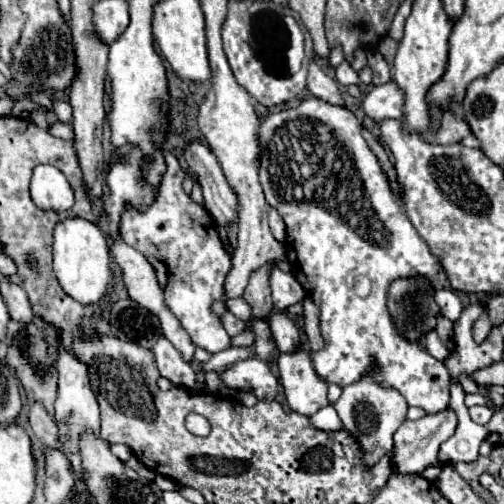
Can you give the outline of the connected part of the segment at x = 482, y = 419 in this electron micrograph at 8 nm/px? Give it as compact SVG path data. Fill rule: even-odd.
M470 407L470 417L474 423L486 425L492 415L494 415L494 407Z

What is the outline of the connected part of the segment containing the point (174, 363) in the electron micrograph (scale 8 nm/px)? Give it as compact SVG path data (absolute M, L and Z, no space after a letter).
M162 337L152 347L152 353L156 357L156 367L160 377L166 377L176 387L192 389L196 385L194 369L186 361L182 361L182 355L174 349L174 345L166 337Z

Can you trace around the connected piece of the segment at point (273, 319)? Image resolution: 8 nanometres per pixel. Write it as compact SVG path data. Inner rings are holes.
M280 311L280 313L270 315L268 323L270 323L270 329L272 329L272 335L274 335L278 351L280 353L294 351L296 345L300 343L300 333L298 333L294 321L286 313Z

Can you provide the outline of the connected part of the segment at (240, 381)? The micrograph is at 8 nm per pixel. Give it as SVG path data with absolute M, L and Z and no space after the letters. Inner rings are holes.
M242 359L220 373L226 387L256 395L258 401L274 401L278 393L278 379L272 375L268 363L262 359Z

